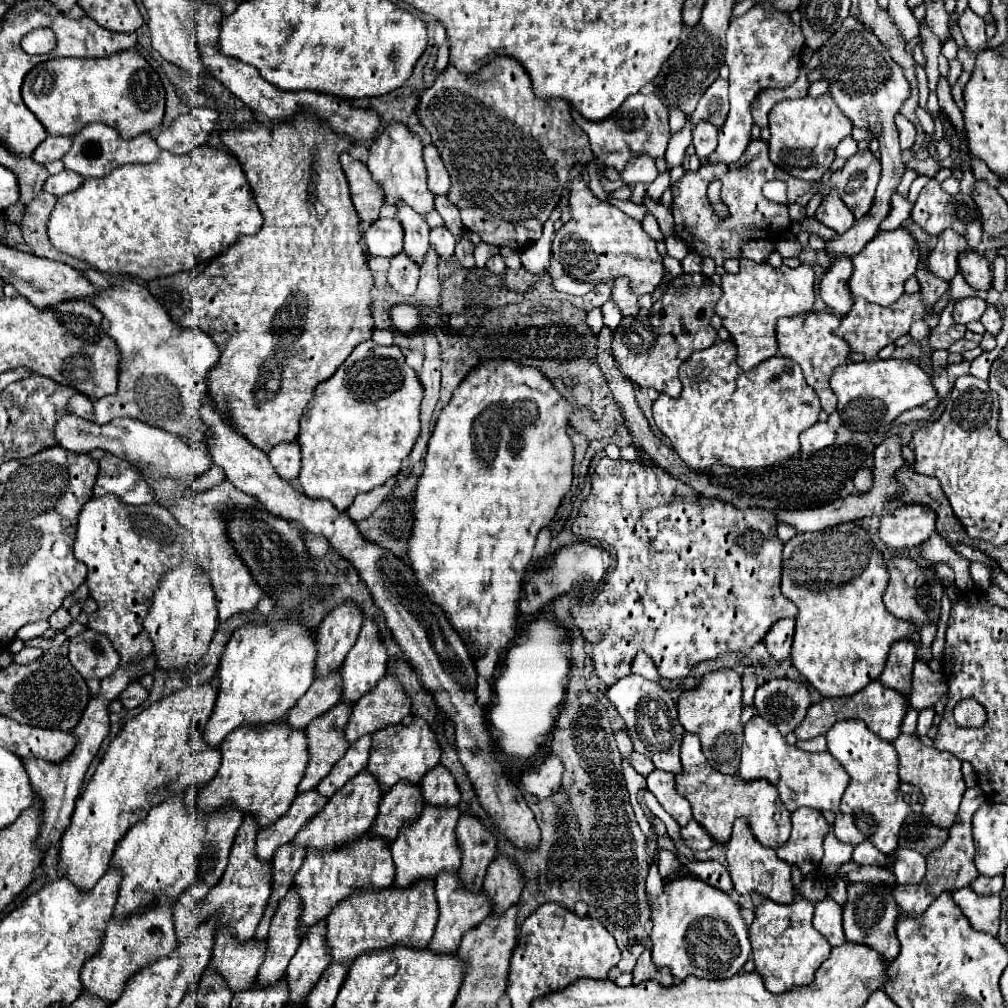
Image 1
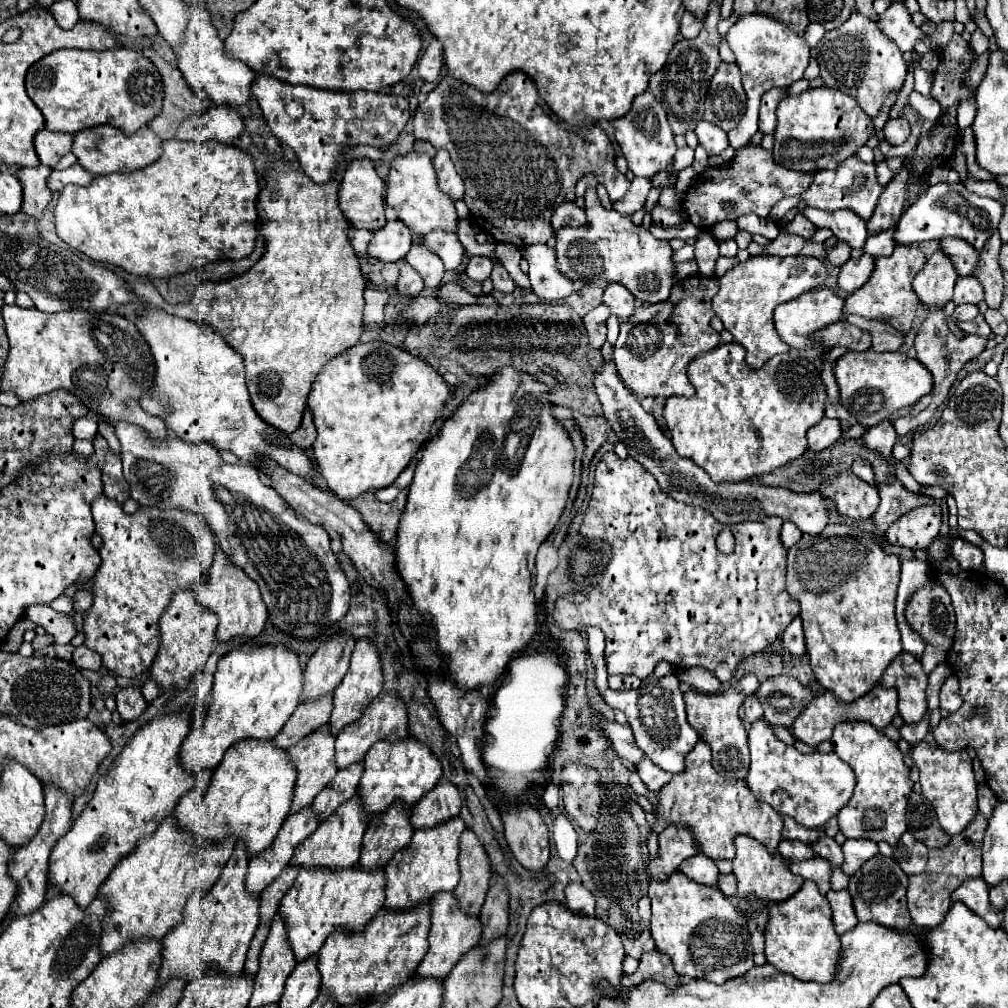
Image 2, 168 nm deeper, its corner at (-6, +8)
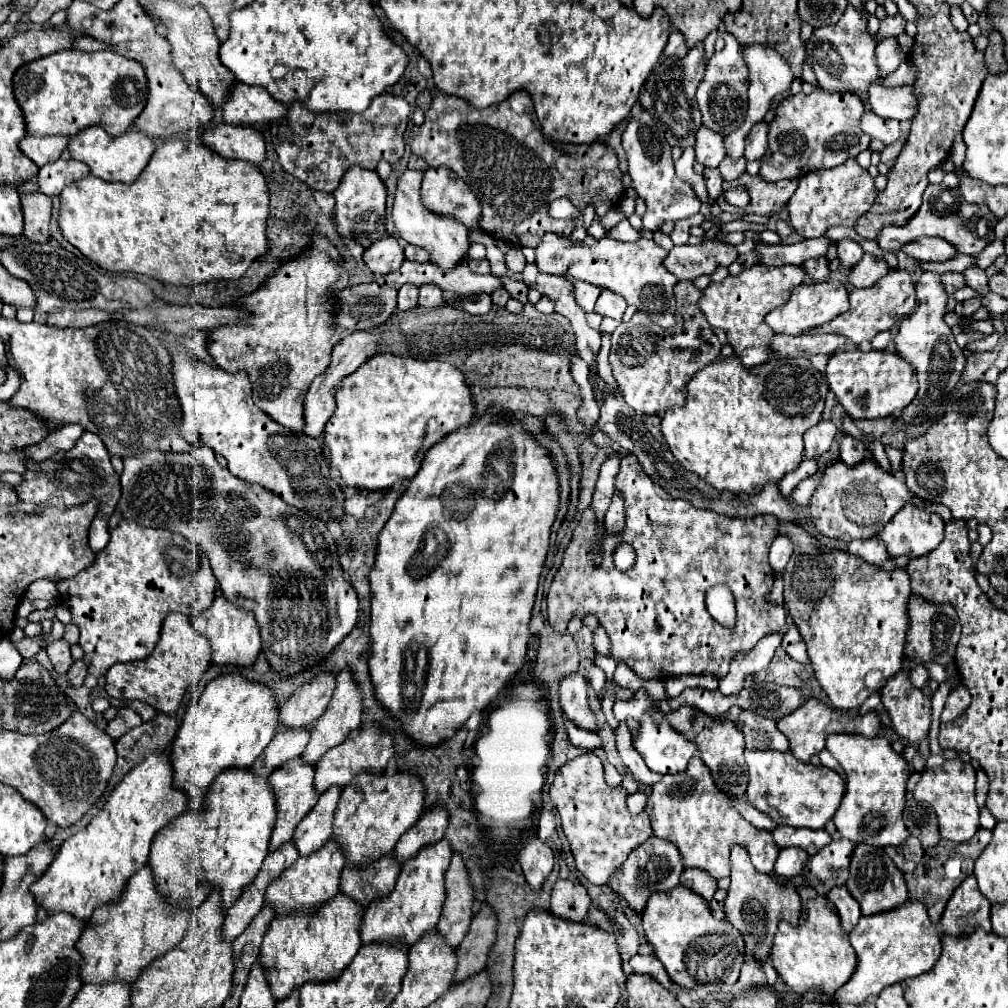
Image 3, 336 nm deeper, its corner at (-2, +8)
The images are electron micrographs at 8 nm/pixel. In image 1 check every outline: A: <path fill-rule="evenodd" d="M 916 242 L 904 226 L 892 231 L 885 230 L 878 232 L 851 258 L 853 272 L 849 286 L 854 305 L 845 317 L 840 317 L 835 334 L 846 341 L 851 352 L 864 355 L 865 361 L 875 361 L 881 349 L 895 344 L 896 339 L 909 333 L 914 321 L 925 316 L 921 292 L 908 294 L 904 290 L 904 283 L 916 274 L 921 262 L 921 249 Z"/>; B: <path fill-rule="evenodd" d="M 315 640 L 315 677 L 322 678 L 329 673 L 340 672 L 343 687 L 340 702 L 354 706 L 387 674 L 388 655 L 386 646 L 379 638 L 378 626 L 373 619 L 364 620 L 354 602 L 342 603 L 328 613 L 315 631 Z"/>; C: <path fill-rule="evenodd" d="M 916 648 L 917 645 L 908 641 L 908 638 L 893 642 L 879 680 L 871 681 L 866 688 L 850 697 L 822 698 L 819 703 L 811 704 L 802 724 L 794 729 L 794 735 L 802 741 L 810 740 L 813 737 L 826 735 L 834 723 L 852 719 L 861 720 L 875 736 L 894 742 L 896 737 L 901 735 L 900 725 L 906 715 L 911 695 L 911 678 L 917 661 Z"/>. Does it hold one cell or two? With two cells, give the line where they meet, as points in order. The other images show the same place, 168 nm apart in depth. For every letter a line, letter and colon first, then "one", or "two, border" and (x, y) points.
A: two, border (904, 291), (888, 306), (882, 306), (861, 297), (853, 296)
B: two, border (365, 620), (359, 628), (355, 642), (341, 663), (339, 671)
C: two, border (879, 679), (885, 686), (900, 691), (907, 699)

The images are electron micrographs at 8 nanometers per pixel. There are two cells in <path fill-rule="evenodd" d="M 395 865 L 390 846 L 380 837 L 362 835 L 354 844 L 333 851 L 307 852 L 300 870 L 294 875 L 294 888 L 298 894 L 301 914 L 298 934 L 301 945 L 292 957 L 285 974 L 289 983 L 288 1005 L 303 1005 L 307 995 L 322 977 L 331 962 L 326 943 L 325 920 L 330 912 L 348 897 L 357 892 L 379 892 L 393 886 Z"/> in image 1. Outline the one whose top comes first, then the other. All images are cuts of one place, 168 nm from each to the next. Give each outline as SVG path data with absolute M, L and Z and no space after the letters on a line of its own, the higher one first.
M362 835L354 844L333 851L307 852L300 870L294 875L294 888L298 894L301 914L298 924L299 938L303 939L310 928L325 921L330 912L357 892L379 892L393 886L395 865L390 846L380 837Z
M325 921L306 932L292 957L285 974L289 983L288 1005L303 1005L307 995L322 977L331 962L326 943Z

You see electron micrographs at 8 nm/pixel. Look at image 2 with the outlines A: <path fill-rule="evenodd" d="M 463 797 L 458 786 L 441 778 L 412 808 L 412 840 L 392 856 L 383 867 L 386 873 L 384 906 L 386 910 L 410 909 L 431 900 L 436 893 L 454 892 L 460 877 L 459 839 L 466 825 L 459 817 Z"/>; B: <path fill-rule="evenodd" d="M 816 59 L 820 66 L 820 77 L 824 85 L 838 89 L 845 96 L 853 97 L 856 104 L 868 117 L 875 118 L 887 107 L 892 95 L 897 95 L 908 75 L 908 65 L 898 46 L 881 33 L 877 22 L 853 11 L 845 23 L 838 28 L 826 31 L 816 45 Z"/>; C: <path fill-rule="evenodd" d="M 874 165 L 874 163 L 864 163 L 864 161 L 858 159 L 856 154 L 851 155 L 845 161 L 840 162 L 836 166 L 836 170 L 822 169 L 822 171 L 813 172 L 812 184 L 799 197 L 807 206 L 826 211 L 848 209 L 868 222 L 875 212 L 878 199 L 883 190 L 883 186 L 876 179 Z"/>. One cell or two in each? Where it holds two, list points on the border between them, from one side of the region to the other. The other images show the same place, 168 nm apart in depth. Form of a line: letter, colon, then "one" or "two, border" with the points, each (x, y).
A: two, border (458, 816), (452, 816), (430, 827), (416, 828), (414, 830)
B: one
C: one

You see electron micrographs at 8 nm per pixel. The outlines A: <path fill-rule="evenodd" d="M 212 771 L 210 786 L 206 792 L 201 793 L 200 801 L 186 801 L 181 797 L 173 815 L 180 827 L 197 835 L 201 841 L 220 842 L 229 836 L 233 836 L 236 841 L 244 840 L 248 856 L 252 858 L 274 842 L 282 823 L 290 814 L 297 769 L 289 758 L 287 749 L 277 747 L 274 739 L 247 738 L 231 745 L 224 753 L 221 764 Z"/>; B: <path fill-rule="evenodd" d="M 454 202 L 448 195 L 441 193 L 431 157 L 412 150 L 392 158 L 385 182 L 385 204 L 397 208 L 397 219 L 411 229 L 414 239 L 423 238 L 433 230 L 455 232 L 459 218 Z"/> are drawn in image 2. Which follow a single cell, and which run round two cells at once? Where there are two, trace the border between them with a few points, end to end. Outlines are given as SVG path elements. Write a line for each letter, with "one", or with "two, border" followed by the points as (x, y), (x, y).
A: one
B: one

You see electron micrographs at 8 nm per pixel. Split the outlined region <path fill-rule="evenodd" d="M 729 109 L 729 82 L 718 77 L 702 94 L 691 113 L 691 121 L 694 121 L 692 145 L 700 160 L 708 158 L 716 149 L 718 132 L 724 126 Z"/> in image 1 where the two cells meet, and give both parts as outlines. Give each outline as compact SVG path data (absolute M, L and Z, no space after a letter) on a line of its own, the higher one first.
M718 77L702 94L698 106L691 113L691 121L694 121L693 126L708 121L719 130L724 126L729 109L729 82Z
M708 121L699 122L692 131L692 145L695 155L701 159L708 158L718 145L718 132Z

